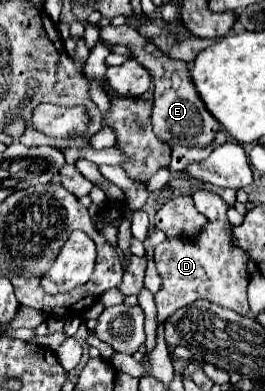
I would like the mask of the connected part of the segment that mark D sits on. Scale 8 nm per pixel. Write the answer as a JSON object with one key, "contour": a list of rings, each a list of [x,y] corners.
{"contour":[[[207,189],[195,191],[193,201],[195,207],[201,209],[201,213],[207,217],[207,225],[191,239],[179,236],[167,238],[155,248],[155,265],[163,279],[161,291],[155,295],[157,317],[159,321],[165,321],[173,311],[197,299],[207,299],[215,305],[247,315],[249,313],[249,305],[247,305],[249,255],[241,247],[233,245],[233,237],[231,237],[233,227],[227,221],[229,205],[217,193]]]}

